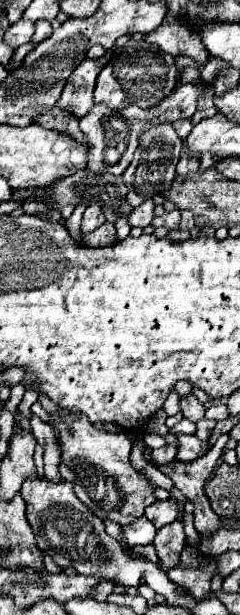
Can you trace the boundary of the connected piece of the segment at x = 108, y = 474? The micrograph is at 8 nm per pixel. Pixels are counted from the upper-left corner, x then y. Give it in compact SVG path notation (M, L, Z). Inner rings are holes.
M53 415L59 431L61 431L61 477L69 483L73 483L73 489L77 497L99 517L99 519L111 519L119 525L127 523L129 517L137 519L143 515L143 511L157 501L155 497L155 485L137 471L131 461L131 441L125 433L107 433L101 429L95 429L85 417L79 415Z

